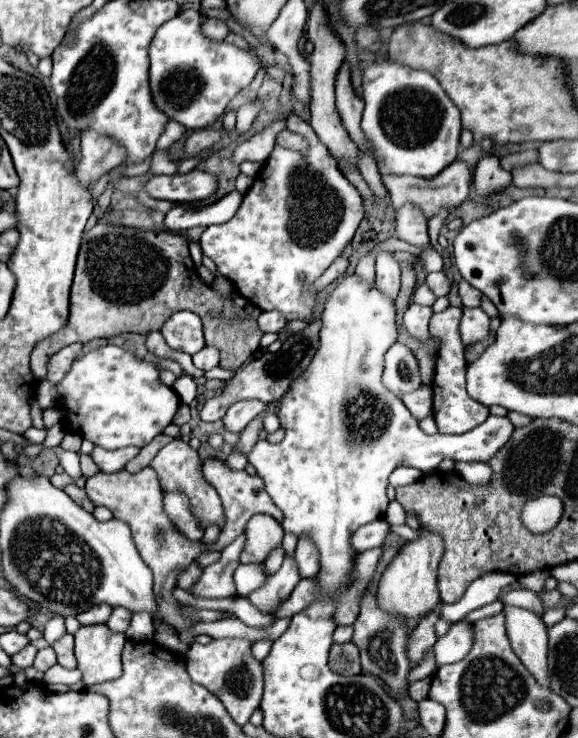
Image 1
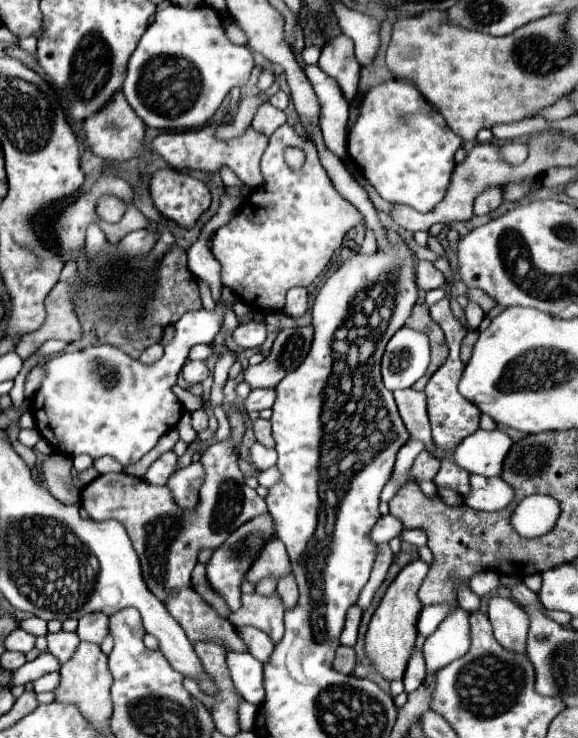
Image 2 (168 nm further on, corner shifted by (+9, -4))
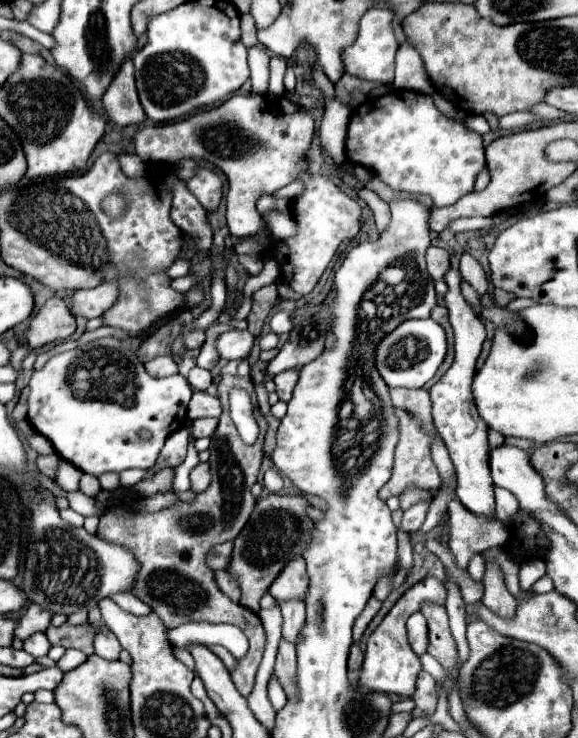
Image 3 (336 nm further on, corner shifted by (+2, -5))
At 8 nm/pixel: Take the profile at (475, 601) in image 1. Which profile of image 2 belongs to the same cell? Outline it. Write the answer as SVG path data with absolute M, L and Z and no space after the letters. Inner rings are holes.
M433 605L433 607L425 607L419 617L417 617L417 633L423 637L429 637L437 625L447 617L447 613L457 607L457 605Z

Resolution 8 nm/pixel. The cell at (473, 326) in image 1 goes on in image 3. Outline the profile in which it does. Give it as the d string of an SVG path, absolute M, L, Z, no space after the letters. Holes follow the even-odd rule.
M462 254L460 258L460 274L466 282L472 284L472 288L476 290L476 294L482 298L488 290L488 280L486 280L486 274L482 270L482 266L470 256L470 254Z

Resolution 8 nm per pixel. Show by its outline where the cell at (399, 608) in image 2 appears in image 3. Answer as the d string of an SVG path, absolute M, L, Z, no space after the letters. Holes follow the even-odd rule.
M426 576L424 580L420 580L412 588L408 588L402 594L402 598L392 606L392 610L384 616L382 624L368 638L366 658L364 658L364 666L360 672L360 684L364 688L384 692L384 694L398 694L398 696L406 696L406 698L410 698L410 694L414 692L414 682L416 682L418 672L422 670L422 664L420 664L420 656L410 648L408 634L406 634L406 620L414 612L420 610L422 600L442 604L446 600L444 584L434 576Z

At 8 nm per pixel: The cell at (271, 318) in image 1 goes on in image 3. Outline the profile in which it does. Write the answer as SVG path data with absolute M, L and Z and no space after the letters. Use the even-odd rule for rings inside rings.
M230 330L218 336L218 352L226 360L242 360L246 358L256 344L256 338L248 330Z

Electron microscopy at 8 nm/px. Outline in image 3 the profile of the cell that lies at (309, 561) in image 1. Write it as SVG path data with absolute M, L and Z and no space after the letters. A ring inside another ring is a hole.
M298 598L280 602L282 608L282 616L284 616L284 624L282 624L282 636L290 642L296 642L298 630L304 626L306 620L306 612L304 612L304 602Z

